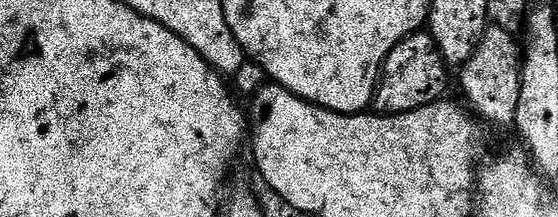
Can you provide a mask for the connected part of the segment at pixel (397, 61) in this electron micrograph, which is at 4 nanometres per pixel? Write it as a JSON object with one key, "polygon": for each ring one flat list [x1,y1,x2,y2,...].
{"polygon":[[411,35,398,42,380,66,382,82,372,93,372,105,379,114,407,113,441,98,446,89,447,66,440,62,429,36]]}

